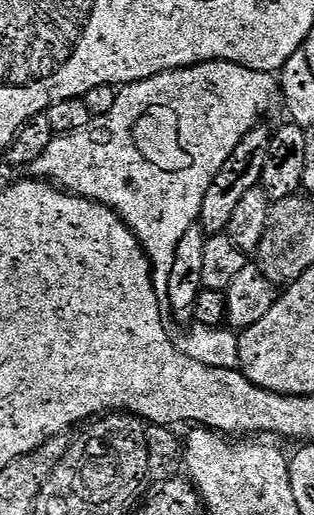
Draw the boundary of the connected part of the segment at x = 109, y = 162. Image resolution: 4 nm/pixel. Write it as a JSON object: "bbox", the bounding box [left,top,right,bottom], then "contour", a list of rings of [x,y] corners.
{"bbox":[29,61,277,287],"contour":[[[206,61],[200,65],[191,65],[188,69],[170,69],[168,73],[162,73],[153,79],[124,85],[116,93],[119,94],[116,95],[115,102],[108,107],[107,113],[101,114],[100,117],[98,114],[86,129],[63,136],[55,136],[53,143],[49,143],[49,148],[39,156],[37,163],[29,166],[29,173],[32,178],[52,182],[58,188],[74,193],[76,197],[87,197],[114,211],[135,232],[136,239],[142,243],[144,251],[147,252],[147,260],[151,263],[151,272],[156,286],[163,287],[166,286],[169,279],[169,271],[173,271],[173,255],[177,251],[177,243],[181,243],[185,231],[192,229],[199,221],[199,212],[203,210],[203,200],[205,191],[209,191],[209,183],[213,183],[217,171],[221,171],[221,167],[225,167],[225,163],[229,159],[229,155],[233,155],[237,143],[241,143],[241,139],[245,139],[245,135],[249,135],[251,129],[260,124],[259,116],[270,107],[271,100],[277,97],[277,81],[272,74],[254,73],[249,67],[241,67],[237,63]]]}

